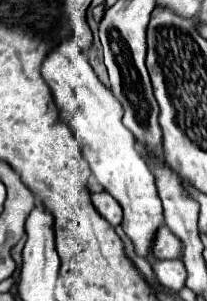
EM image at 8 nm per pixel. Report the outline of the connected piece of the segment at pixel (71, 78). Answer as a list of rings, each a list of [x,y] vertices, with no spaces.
[[[65,41],[47,55],[43,63],[43,77],[49,83],[55,103],[63,121],[71,127],[81,147],[83,157],[89,161],[93,177],[109,191],[123,207],[123,231],[131,239],[135,253],[151,261],[151,249],[159,227],[163,225],[163,207],[157,193],[155,177],[143,161],[131,131],[121,123],[123,109],[113,93],[99,83],[91,69],[87,55],[79,49],[77,41]]]

